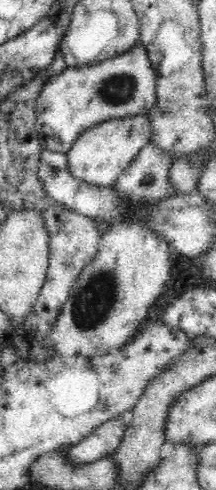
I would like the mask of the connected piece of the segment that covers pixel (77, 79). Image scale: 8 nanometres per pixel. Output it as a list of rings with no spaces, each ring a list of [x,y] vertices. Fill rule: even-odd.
[[[140,42],[107,61],[65,68],[59,75],[51,76],[36,101],[35,131],[43,150],[67,154],[75,141],[98,123],[146,115],[155,105],[157,76]]]

